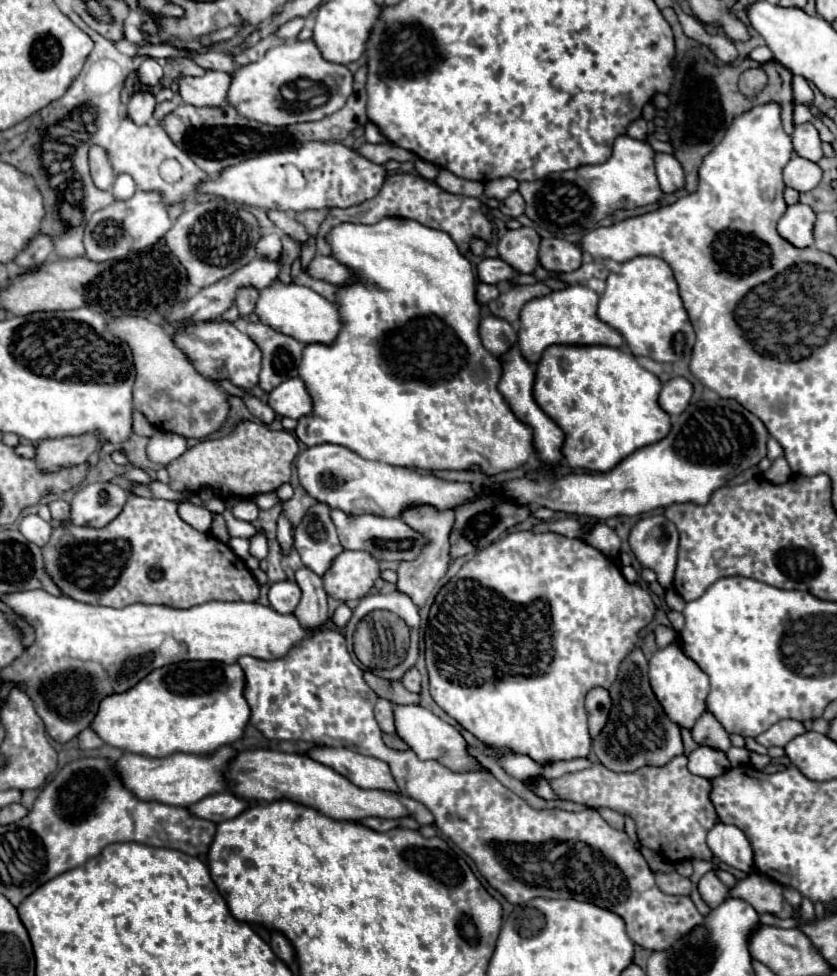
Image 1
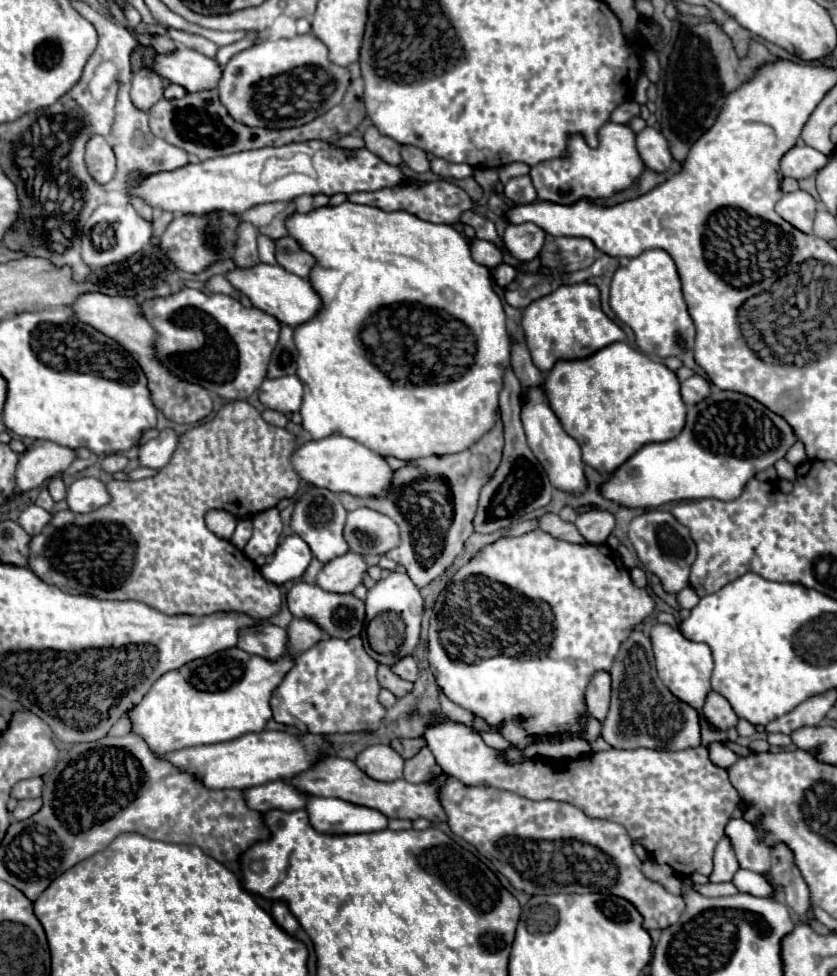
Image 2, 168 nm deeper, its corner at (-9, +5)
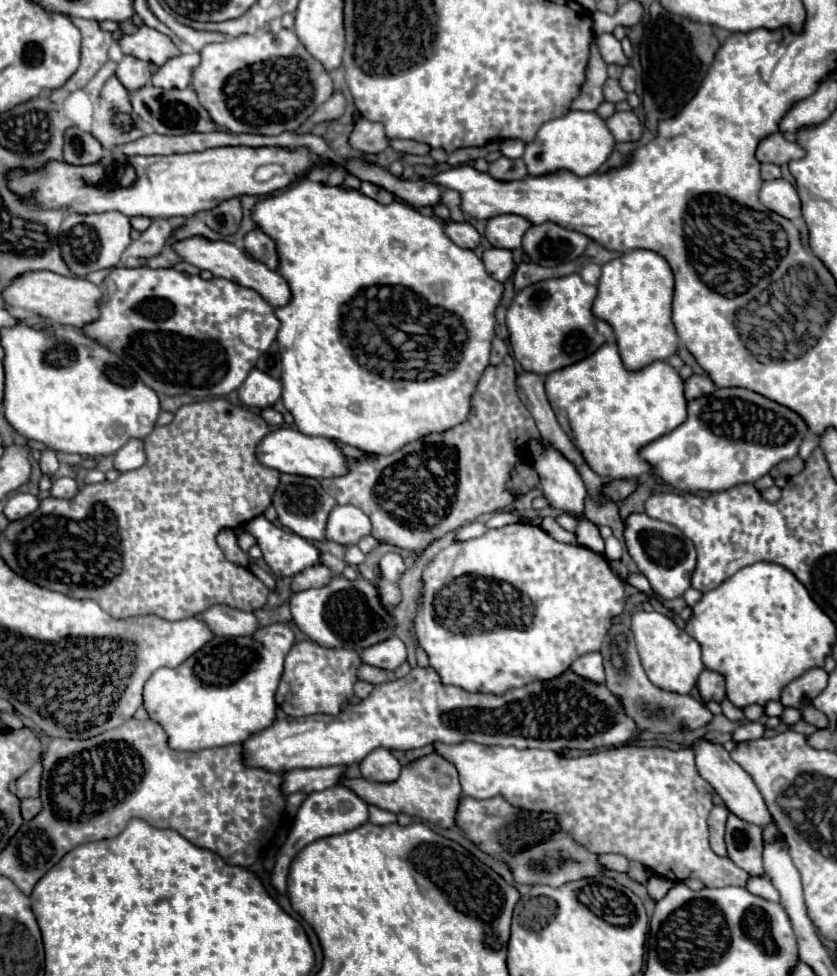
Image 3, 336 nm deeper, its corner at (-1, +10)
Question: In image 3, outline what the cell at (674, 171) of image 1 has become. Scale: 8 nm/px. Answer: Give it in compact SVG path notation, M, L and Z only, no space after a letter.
M617 110L613 116L605 118L605 124L617 142L637 140L641 136L641 122L633 112Z

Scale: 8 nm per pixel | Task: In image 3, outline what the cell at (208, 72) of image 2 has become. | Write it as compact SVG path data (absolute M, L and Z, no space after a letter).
M141 26L133 34L123 34L119 38L119 46L123 54L131 54L145 62L155 62L157 66L165 64L169 58L177 56L175 44L161 32L155 32L149 26Z

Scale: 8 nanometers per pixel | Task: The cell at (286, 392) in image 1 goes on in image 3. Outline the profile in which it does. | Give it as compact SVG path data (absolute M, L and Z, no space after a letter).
M253 368L239 386L239 400L247 408L267 408L281 398L281 390L283 386L279 380Z

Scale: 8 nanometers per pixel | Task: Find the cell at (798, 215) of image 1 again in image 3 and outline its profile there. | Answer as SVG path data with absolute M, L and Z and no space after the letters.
M783 178L765 180L759 192L759 200L765 208L769 208L771 212L777 212L787 220L801 218L801 204L799 204L797 190L791 182Z

